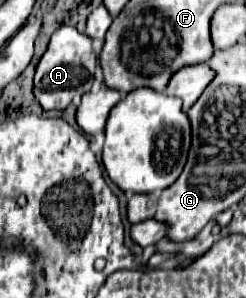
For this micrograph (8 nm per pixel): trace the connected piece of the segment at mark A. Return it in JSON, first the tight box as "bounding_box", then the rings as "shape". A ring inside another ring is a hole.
{"bounding_box":[34,26,96,110],"shape":[[[74,26],[58,28],[52,38],[46,54],[42,56],[36,76],[34,76],[34,96],[42,104],[44,110],[64,110],[76,94],[84,94],[90,90],[96,70],[96,52],[92,48],[92,38],[78,32]]]}

